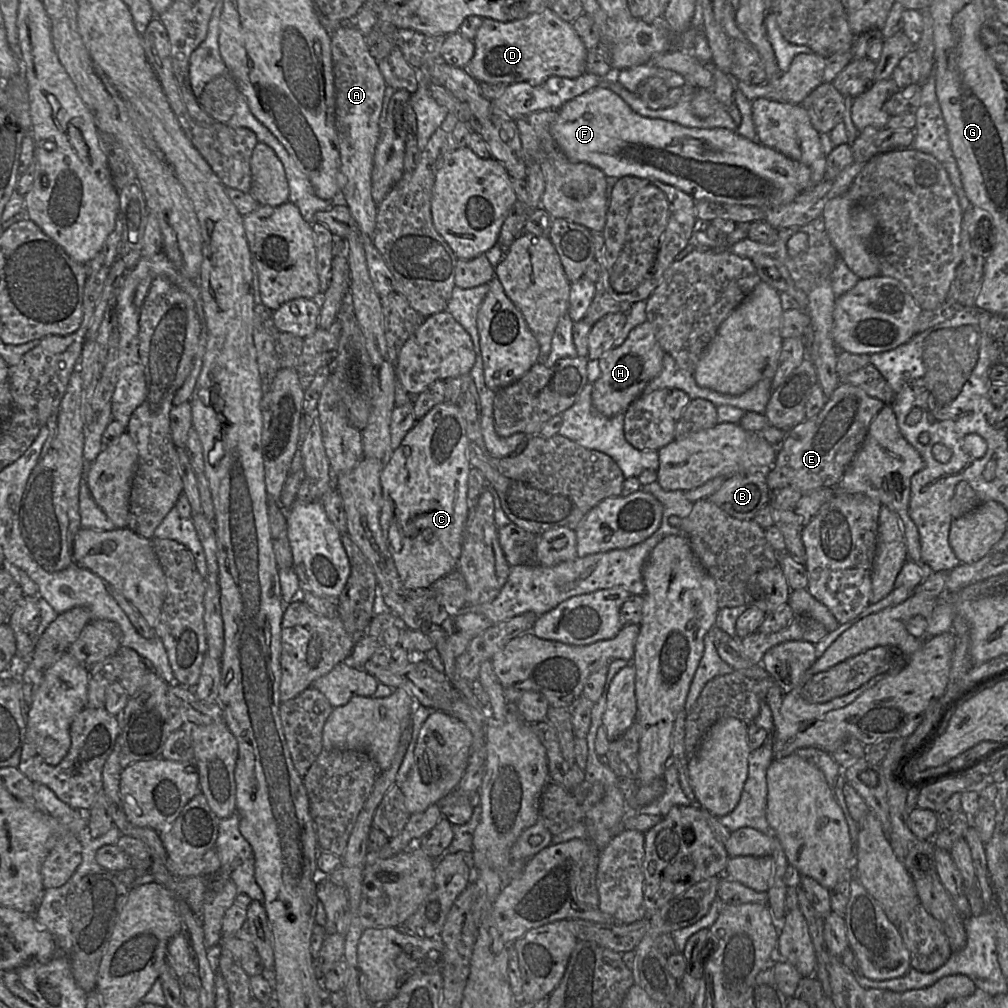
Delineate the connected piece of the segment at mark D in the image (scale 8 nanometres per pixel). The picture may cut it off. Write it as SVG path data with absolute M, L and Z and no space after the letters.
M550 8L509 22L484 18L473 43L475 46L474 55L466 69L478 82L505 85L520 82L541 84L551 76L573 79L586 72L587 48L573 28L572 23L560 18Z

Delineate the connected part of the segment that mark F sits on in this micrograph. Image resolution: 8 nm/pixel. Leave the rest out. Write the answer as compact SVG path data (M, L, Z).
M598 86L562 105L558 109L558 117L550 125L550 133L559 149L573 163L591 164L601 169L607 177L635 176L658 180L687 193L695 201L767 209L786 205L811 187L810 168L772 148L725 128L688 128L676 122L641 116L605 86Z

